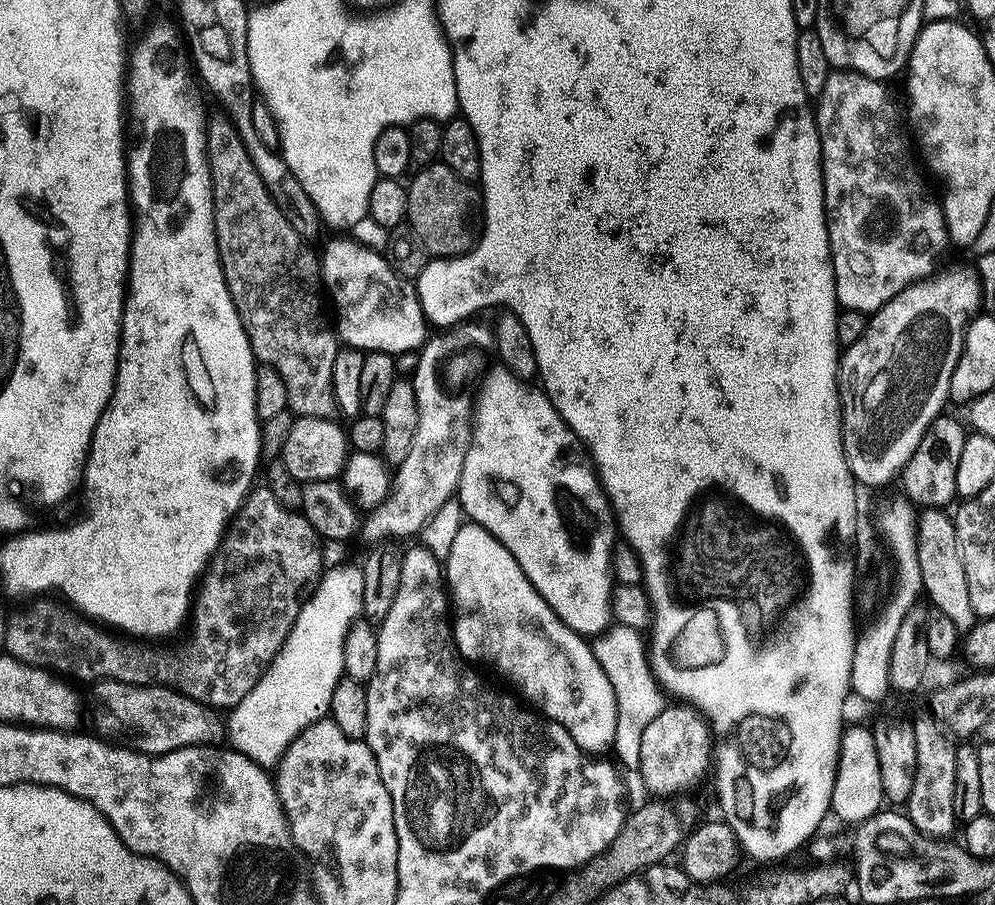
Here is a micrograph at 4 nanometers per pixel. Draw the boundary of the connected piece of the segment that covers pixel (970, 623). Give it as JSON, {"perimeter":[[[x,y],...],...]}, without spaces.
{"perimeter":[[[925,508],[916,522],[916,550],[918,570],[922,570],[922,592],[935,611],[946,614],[962,634],[975,627],[978,617],[974,606],[970,606],[970,590],[966,587],[966,570],[962,570],[962,558],[958,554],[956,525],[947,511]]]}

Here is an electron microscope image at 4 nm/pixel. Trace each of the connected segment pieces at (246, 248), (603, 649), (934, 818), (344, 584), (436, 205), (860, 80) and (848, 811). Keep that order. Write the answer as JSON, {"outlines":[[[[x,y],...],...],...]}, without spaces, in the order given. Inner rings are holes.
{"outlines":[[[[217,110],[212,116],[209,115],[206,120],[204,137],[206,138],[206,150],[208,151],[208,169],[212,179],[212,201],[216,207],[214,222],[216,223],[216,241],[218,242],[218,254],[220,255],[220,265],[226,278],[226,286],[230,290],[230,298],[240,315],[242,326],[248,335],[248,341],[252,347],[252,355],[256,357],[260,364],[269,364],[274,366],[280,374],[283,381],[286,382],[288,407],[297,417],[307,418],[310,420],[327,420],[337,415],[336,399],[332,389],[332,379],[334,378],[334,358],[338,351],[338,337],[334,331],[333,325],[324,317],[324,312],[320,309],[320,296],[322,292],[322,277],[320,274],[320,262],[317,253],[312,253],[307,248],[305,237],[301,236],[298,230],[294,228],[287,220],[286,214],[276,204],[275,198],[270,190],[265,186],[262,178],[259,177],[258,170],[255,169],[254,162],[246,145],[242,140],[242,135],[235,128],[235,123],[224,110]]],[[[616,624],[605,634],[598,636],[592,644],[592,652],[598,658],[606,678],[610,678],[610,686],[614,686],[616,729],[612,748],[617,758],[632,770],[640,767],[642,734],[645,733],[646,726],[666,710],[665,689],[652,669],[646,640],[644,642],[640,636],[643,635],[637,629]]],[[[951,739],[943,742],[916,742],[918,758],[914,786],[906,805],[906,815],[911,824],[924,836],[931,839],[947,839],[958,826],[954,814],[954,766],[956,765],[957,745]]],[[[359,563],[336,564],[331,568],[332,565],[321,575],[320,583],[311,595],[301,603],[298,618],[286,642],[282,642],[282,650],[278,650],[257,684],[239,697],[240,701],[228,720],[226,716],[226,740],[232,743],[229,745],[265,770],[276,768],[285,750],[294,742],[294,738],[298,738],[298,734],[302,734],[302,730],[306,730],[306,726],[328,716],[334,686],[338,686],[344,676],[342,648],[352,624],[361,619],[363,613],[363,570]]],[[[433,162],[425,164],[412,181],[407,181],[408,219],[412,224],[411,231],[424,249],[436,258],[462,256],[474,247],[482,231],[482,196],[469,181],[458,178],[450,166]],[[448,220],[444,232],[440,228],[432,228]]],[[[836,70],[831,73],[822,90],[822,94],[815,101],[814,115],[816,118],[816,129],[820,135],[820,161],[822,162],[822,178],[824,179],[824,213],[828,219],[828,241],[832,251],[832,269],[834,270],[834,282],[836,283],[836,303],[841,309],[858,311],[863,314],[871,314],[879,310],[886,302],[890,302],[902,290],[927,280],[929,276],[937,271],[940,259],[944,251],[950,248],[946,222],[944,221],[944,210],[939,199],[936,200],[928,193],[912,156],[908,153],[908,144],[900,133],[902,128],[902,116],[896,113],[896,104],[888,93],[887,83],[871,80],[868,76],[859,76],[847,70]]],[[[845,727],[840,733],[840,757],[832,787],[831,815],[855,826],[881,811],[885,803],[882,790],[882,770],[878,770],[878,750],[873,729]]]]}

